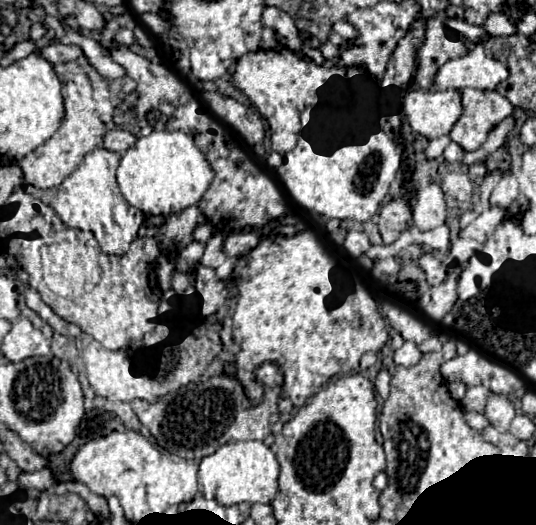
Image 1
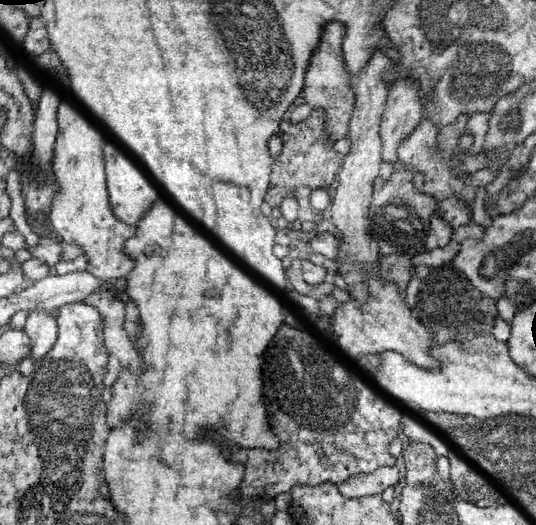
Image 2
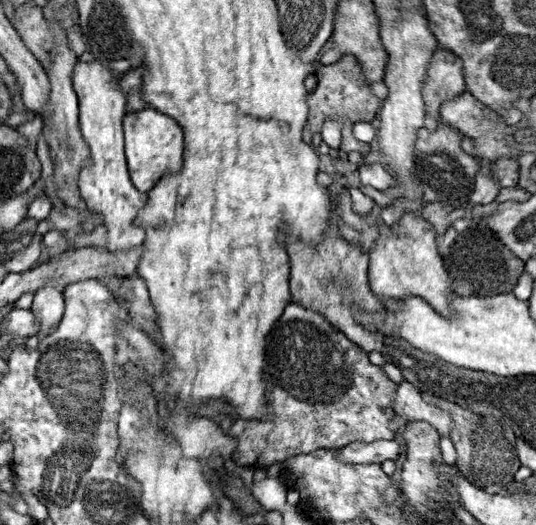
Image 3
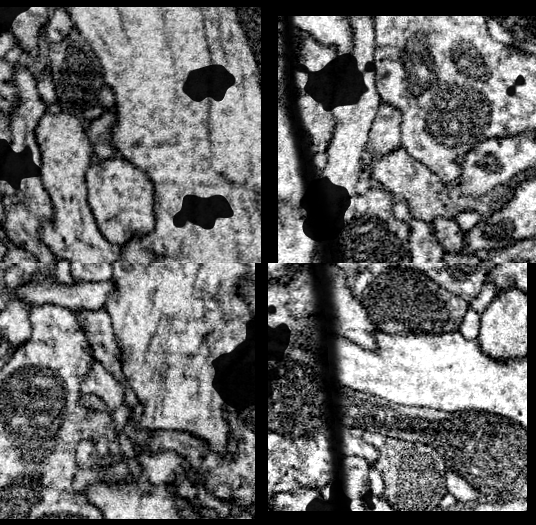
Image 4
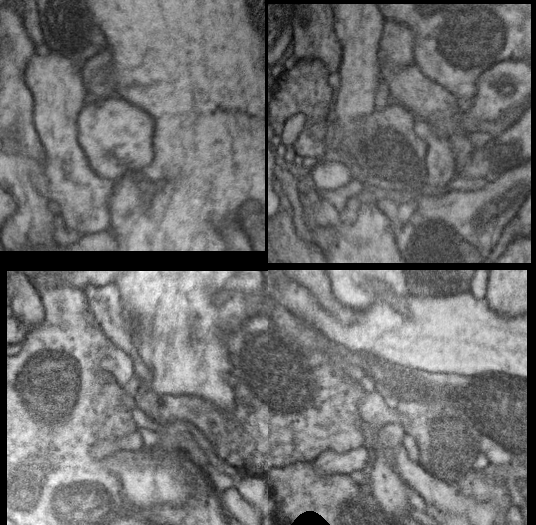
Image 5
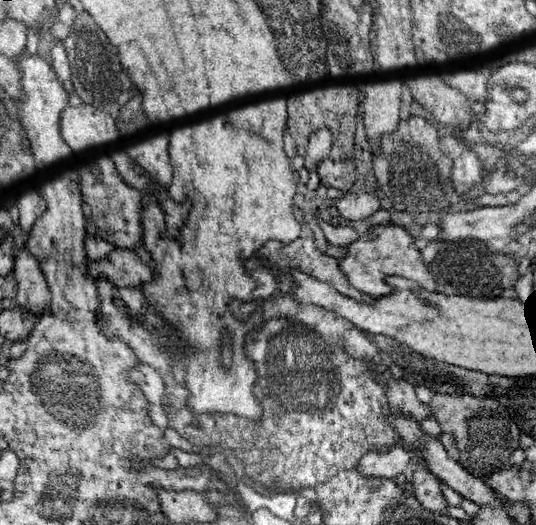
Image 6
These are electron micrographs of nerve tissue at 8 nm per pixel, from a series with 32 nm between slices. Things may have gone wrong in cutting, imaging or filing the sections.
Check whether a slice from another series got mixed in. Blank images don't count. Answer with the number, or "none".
1

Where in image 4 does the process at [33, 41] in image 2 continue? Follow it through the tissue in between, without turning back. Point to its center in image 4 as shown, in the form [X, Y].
[58, 26]

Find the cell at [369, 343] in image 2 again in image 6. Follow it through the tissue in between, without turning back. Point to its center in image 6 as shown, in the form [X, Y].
[372, 258]

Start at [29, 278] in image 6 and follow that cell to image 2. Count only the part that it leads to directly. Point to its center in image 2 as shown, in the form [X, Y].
[42, 328]

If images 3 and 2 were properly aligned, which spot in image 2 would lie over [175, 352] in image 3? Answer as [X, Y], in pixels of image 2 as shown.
[165, 370]

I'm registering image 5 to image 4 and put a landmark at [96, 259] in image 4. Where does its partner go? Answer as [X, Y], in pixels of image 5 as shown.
[83, 197]

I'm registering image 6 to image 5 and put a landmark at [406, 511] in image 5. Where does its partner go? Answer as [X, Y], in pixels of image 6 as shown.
[446, 512]

